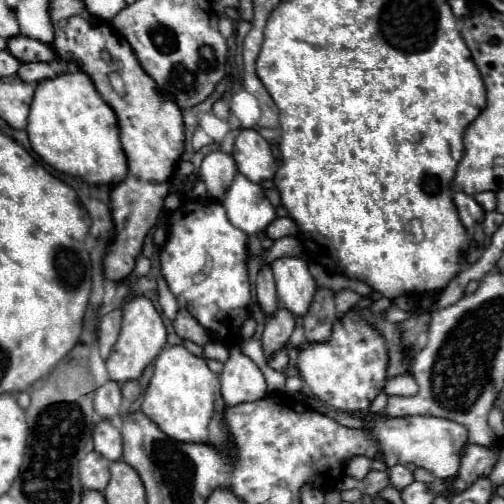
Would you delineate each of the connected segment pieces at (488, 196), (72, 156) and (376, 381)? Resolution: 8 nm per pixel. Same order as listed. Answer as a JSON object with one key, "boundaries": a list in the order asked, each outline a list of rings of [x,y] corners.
{"boundaries":[[[[478,192],[474,198],[476,198],[476,202],[478,202],[486,212],[490,212],[490,210],[496,208],[496,194],[494,194],[494,192]]],[[[66,72],[56,80],[38,82],[26,132],[32,150],[58,172],[82,178],[92,186],[114,186],[128,174],[116,114],[84,72]]],[[[356,310],[346,312],[342,320],[334,322],[330,342],[308,344],[298,356],[300,378],[306,382],[310,394],[336,410],[346,410],[352,414],[368,410],[372,400],[380,394],[386,384],[386,364],[388,352],[384,338],[368,326]]]]}

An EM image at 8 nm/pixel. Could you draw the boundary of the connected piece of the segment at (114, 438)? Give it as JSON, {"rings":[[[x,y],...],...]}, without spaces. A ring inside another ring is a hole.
{"rings":[[[102,420],[94,428],[94,450],[100,452],[108,462],[122,460],[122,436],[110,420]]]}

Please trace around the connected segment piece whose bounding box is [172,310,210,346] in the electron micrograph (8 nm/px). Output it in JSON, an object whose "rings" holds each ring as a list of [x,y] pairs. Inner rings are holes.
{"rings":[[[178,310],[176,314],[176,320],[172,322],[176,334],[182,338],[182,340],[192,340],[200,346],[204,346],[206,342],[210,342],[210,334],[190,316],[188,310]]]}

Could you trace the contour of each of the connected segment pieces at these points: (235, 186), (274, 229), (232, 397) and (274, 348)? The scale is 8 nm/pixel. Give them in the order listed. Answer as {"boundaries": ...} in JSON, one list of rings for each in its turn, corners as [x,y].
{"boundaries":[[[[240,174],[234,176],[222,206],[226,208],[228,220],[246,234],[260,234],[276,218],[276,210],[262,194],[262,186]]],[[[276,218],[276,220],[264,230],[264,234],[266,234],[270,240],[278,240],[278,238],[286,236],[286,232],[288,232],[288,236],[296,236],[296,234],[298,234],[298,228],[296,228],[294,220],[290,220],[290,218]]],[[[238,346],[230,348],[230,358],[220,374],[222,398],[226,406],[254,402],[266,396],[266,382],[258,366],[240,352]]],[[[280,308],[280,312],[276,312],[276,316],[272,316],[272,320],[268,320],[264,334],[262,334],[262,348],[264,354],[272,356],[276,354],[280,348],[286,346],[288,338],[294,332],[294,318],[286,308]]]]}

